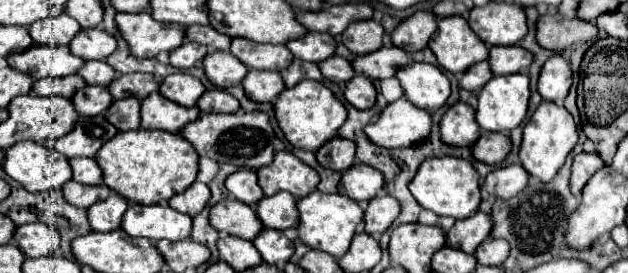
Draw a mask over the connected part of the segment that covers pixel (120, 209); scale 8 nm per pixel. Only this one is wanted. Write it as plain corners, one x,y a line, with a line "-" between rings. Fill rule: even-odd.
110,193
108,199
94,203
92,207
86,209
88,215
88,223
92,227
92,231
114,231
120,227
122,223
122,213
126,211
128,203
124,197
120,197
118,193

